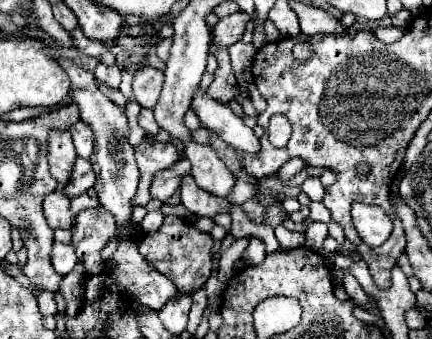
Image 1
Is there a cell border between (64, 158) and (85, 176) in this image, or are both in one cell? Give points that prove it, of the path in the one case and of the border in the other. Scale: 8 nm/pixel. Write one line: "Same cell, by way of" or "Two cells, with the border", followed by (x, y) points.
Two cells, with the border (63, 190), (70, 183), (73, 174), (73, 169), (75, 166), (75, 161), (78, 156)

